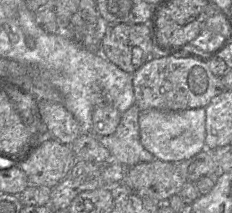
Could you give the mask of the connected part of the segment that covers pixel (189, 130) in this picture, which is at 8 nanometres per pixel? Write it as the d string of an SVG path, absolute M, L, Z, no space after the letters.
M149 109L139 115L140 142L156 159L178 163L206 149L206 109L178 111Z

